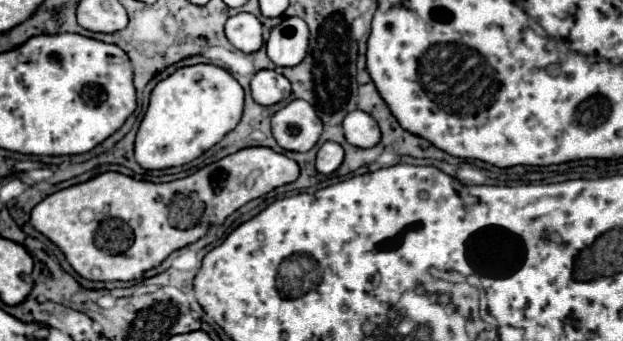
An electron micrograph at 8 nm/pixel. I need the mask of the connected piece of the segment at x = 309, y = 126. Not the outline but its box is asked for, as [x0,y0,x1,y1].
[272,99,322,151]

